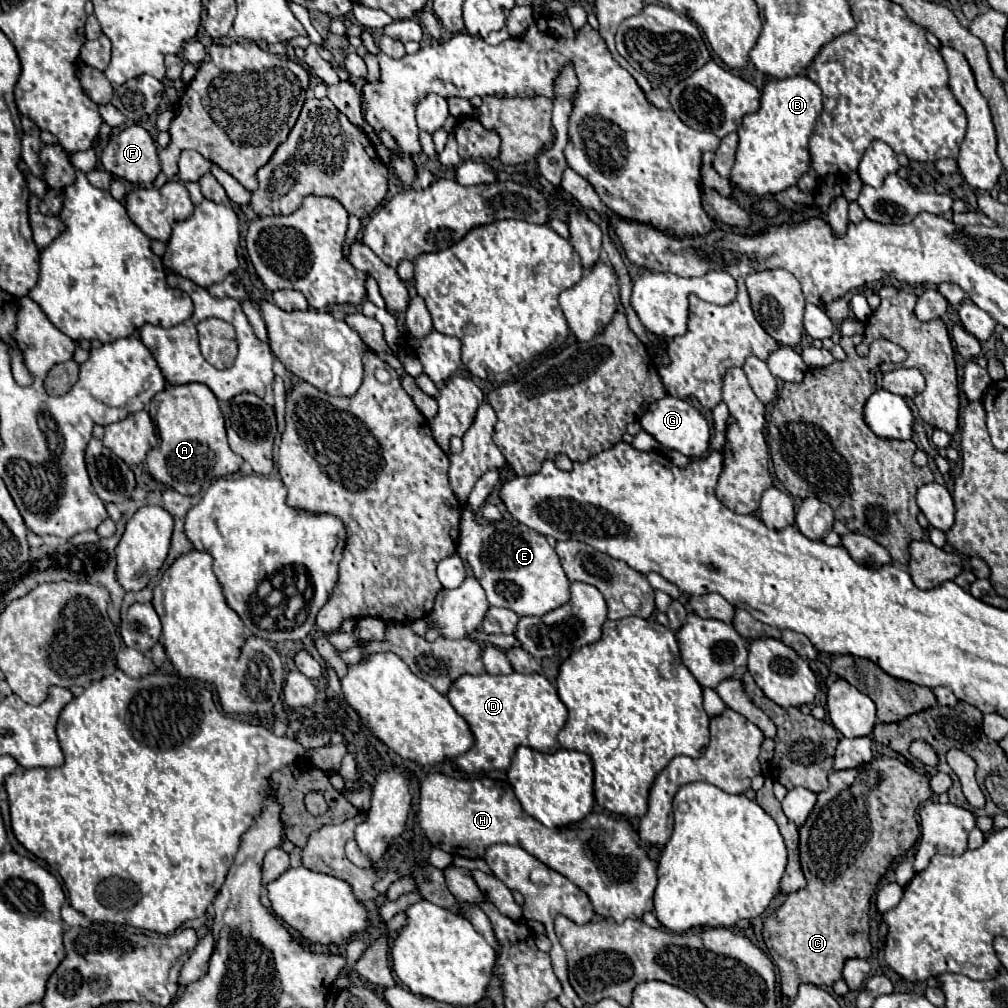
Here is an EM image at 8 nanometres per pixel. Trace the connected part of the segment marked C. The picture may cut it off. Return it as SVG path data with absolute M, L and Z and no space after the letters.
M876 758L864 766L832 772L828 776L828 790L818 794L818 802L810 812L806 824L800 828L800 864L808 880L806 888L792 892L786 902L766 918L762 926L764 944L770 950L780 970L780 992L794 998L800 982L816 986L832 986L842 978L842 966L848 958L868 958L868 912L870 898L886 874L890 864L902 858L918 840L920 828L916 810L920 802L932 798L928 776L902 764L898 758Z

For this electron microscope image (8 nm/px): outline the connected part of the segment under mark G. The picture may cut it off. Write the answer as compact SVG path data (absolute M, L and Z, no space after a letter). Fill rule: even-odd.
M666 396L658 402L654 402L648 412L640 418L640 426L650 432L666 450L678 450L688 458L700 458L708 452L710 446L710 426L706 418L686 400Z

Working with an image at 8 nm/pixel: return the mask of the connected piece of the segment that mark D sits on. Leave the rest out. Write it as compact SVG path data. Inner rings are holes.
M462 674L448 692L448 700L456 712L470 724L476 744L462 756L454 758L452 764L468 774L506 770L510 766L514 750L524 744L538 752L556 752L560 748L558 732L566 722L568 708L558 698L556 688L542 674L520 674L508 676L490 674Z

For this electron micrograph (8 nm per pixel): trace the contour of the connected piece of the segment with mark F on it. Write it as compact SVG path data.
M136 124L110 138L100 160L106 172L132 184L150 186L160 172L154 140L142 126Z

